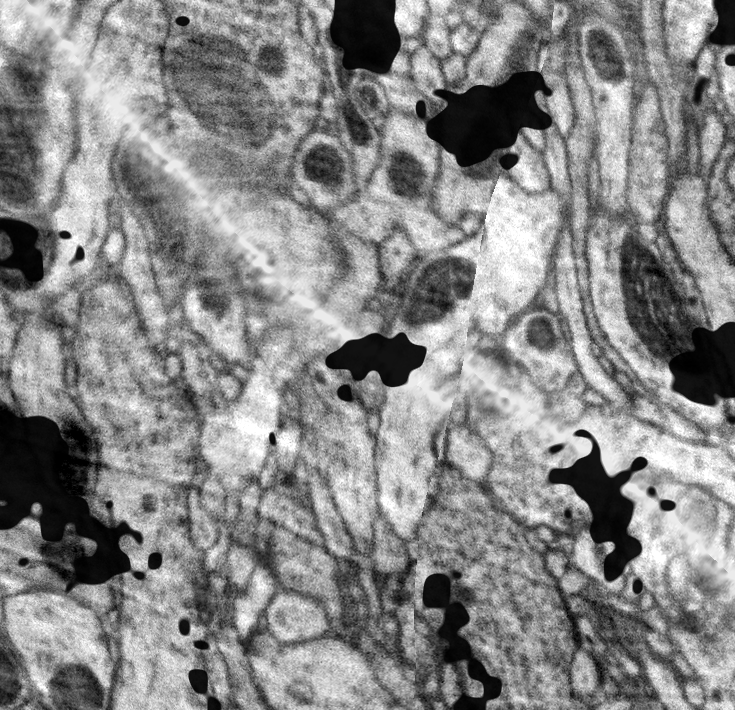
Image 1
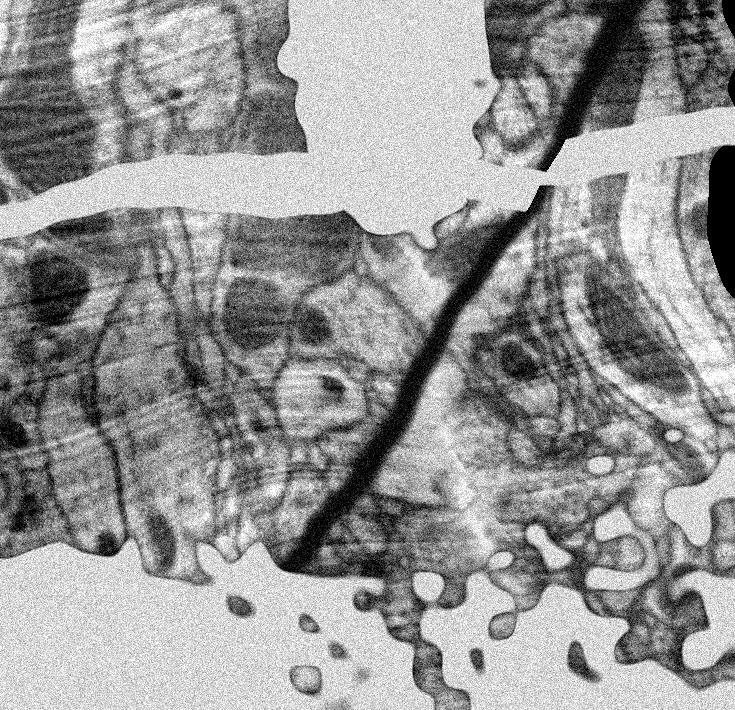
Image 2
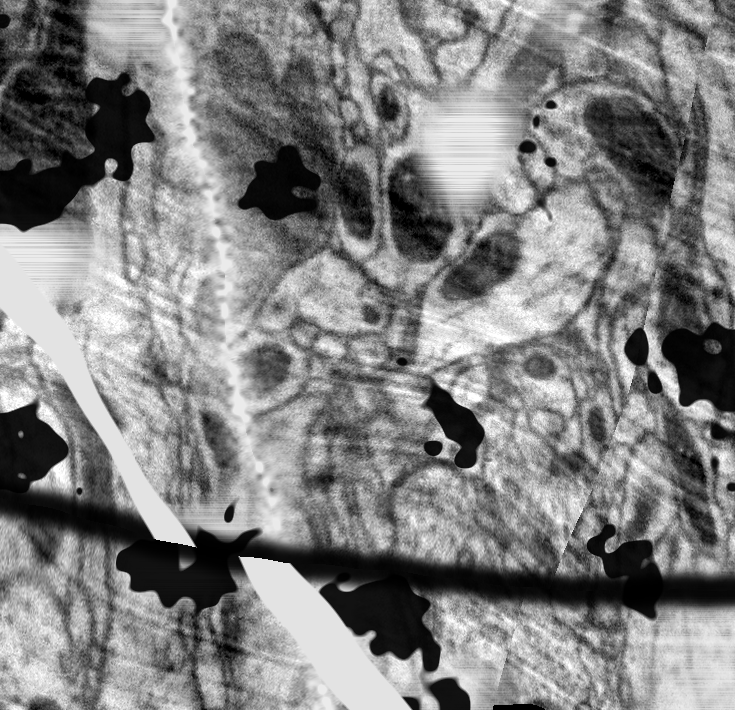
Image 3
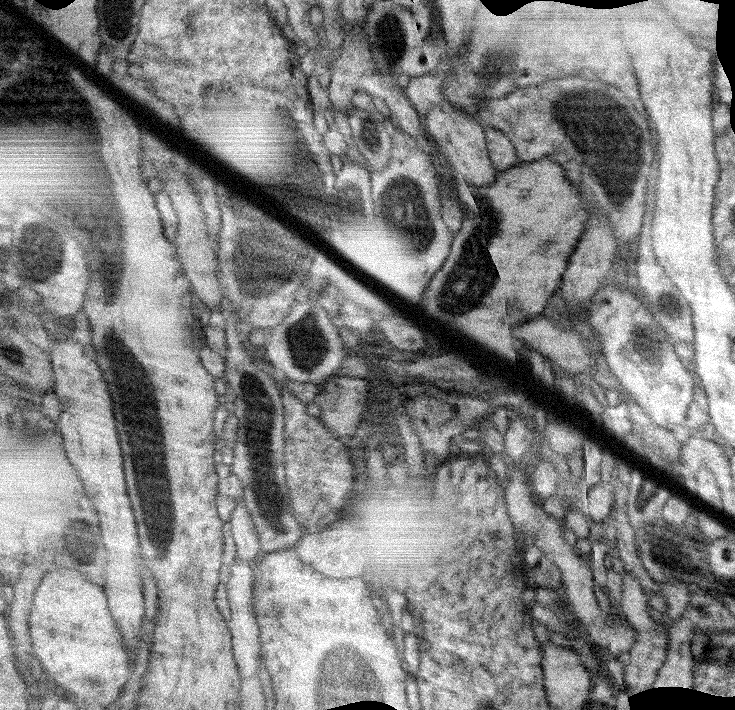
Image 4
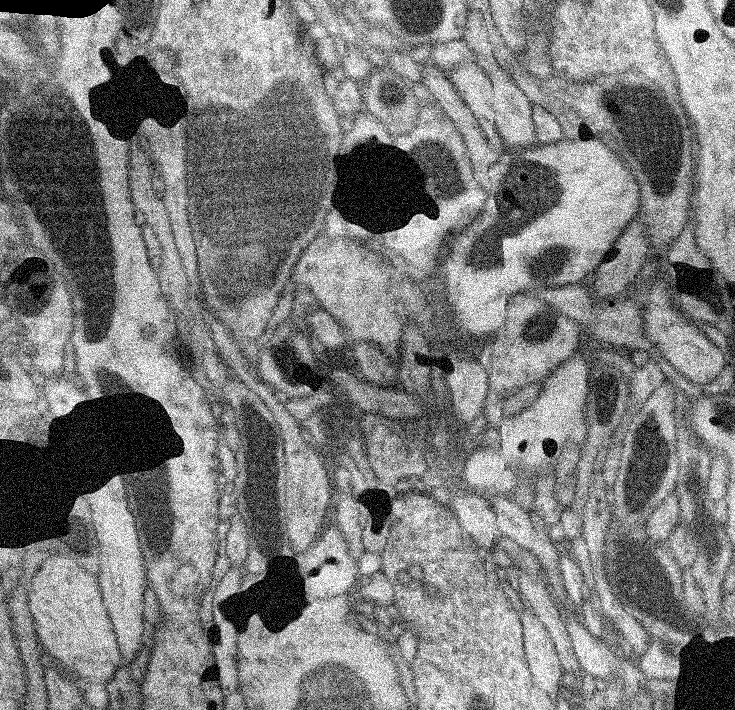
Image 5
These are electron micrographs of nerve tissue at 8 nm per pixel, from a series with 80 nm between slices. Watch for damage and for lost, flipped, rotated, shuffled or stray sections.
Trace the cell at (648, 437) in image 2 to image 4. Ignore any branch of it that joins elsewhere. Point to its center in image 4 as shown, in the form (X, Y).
(618, 422)

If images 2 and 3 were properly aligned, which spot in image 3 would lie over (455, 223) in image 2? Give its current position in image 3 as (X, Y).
(453, 252)

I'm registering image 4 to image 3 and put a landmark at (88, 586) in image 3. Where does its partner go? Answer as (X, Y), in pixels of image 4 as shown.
(128, 577)

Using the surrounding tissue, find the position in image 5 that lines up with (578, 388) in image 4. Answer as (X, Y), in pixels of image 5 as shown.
(604, 351)

